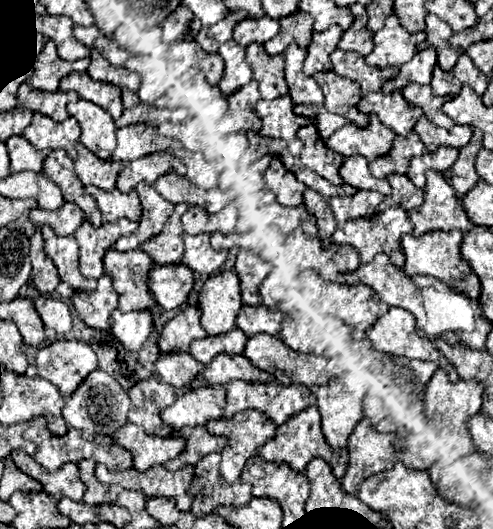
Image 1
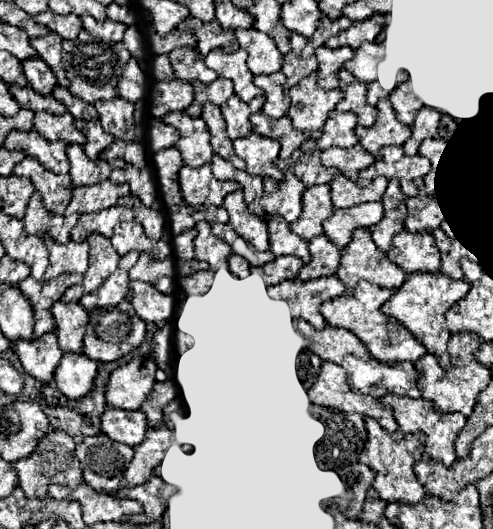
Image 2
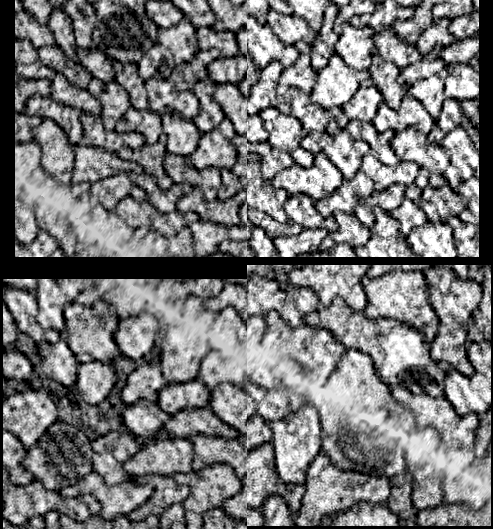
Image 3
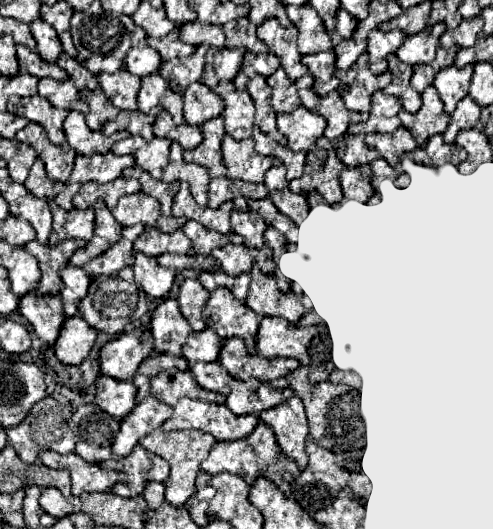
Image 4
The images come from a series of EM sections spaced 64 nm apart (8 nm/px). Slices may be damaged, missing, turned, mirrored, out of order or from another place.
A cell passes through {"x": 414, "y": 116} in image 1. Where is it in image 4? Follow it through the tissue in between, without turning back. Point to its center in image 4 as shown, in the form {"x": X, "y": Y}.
{"x": 351, "y": 150}

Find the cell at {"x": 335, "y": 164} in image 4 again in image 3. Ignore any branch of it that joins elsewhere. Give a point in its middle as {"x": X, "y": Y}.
{"x": 322, "y": 178}

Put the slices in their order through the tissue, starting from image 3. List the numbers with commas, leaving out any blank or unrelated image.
3, 1, 2, 4

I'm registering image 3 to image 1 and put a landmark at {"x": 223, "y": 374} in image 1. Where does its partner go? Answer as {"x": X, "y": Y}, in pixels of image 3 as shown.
{"x": 185, "y": 423}

